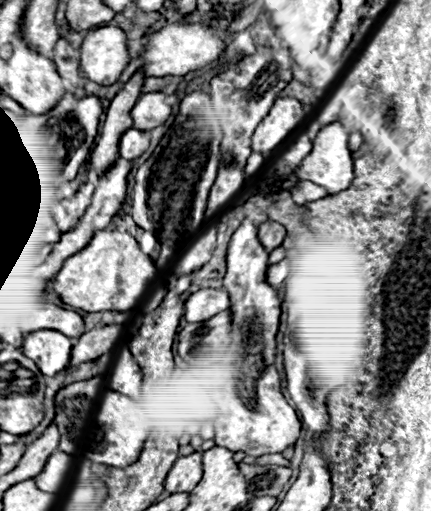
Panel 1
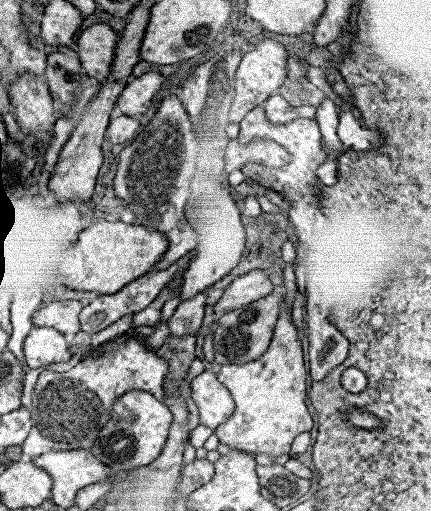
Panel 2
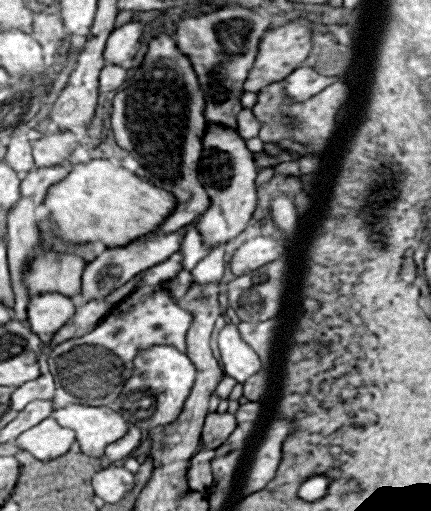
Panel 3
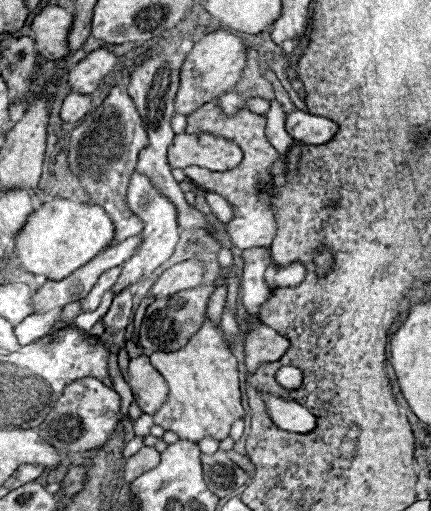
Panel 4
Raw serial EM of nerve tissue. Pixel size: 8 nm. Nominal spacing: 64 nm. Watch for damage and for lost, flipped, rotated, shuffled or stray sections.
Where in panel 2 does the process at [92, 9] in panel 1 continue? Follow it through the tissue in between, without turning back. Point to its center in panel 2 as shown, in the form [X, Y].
[61, 20]

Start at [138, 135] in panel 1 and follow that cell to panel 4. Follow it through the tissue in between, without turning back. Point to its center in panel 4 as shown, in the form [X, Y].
[75, 105]

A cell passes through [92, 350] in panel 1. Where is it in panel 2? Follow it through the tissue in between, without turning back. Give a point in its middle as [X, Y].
[107, 310]

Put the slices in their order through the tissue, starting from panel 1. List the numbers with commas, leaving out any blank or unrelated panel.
1, 3, 2, 4

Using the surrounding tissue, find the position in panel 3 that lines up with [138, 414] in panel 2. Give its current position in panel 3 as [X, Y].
[165, 368]

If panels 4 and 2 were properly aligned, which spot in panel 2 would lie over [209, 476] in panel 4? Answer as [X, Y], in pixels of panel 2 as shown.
[271, 487]

